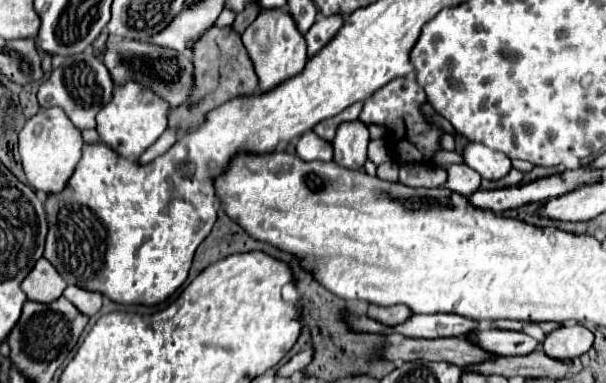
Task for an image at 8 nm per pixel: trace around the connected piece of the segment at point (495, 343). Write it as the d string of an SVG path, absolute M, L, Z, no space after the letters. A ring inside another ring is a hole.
M477 329L473 341L495 355L529 355L541 347L541 341L533 339L523 331L503 331L503 329Z

